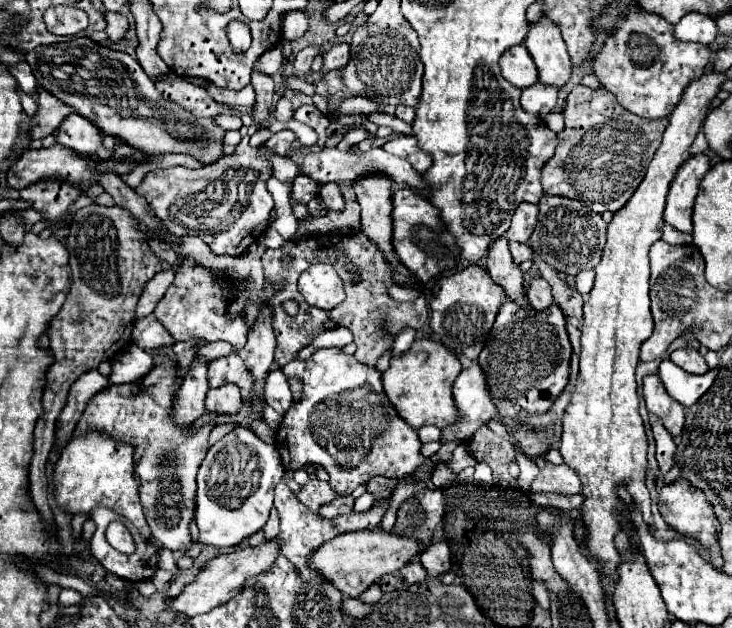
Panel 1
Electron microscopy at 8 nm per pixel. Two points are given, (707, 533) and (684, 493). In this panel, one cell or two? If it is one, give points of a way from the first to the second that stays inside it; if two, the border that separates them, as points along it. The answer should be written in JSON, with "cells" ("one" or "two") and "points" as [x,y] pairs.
{"cells":"one","points":[[696,513]]}

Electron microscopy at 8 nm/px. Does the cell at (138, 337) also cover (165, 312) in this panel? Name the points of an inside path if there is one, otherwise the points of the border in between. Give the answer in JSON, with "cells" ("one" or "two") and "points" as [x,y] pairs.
{"cells":"two","points":[[152,314],[176,342]]}

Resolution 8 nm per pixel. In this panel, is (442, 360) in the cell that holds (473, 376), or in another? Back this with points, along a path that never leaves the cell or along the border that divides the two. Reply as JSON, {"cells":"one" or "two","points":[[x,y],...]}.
{"cells":"two","points":[[442,430],[445,427],[453,426],[461,418],[462,413],[458,412],[454,402],[453,385],[455,379],[462,371]]}

